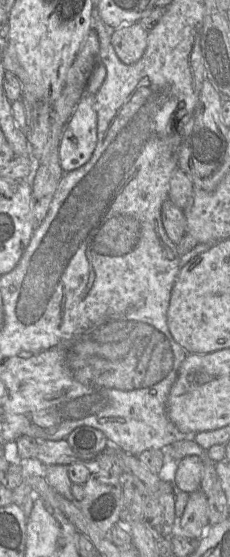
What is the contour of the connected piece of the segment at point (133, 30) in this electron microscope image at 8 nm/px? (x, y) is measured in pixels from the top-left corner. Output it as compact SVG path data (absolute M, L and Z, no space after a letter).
M139 22L113 31L111 44L122 63L129 65L141 59L147 47L148 32Z

